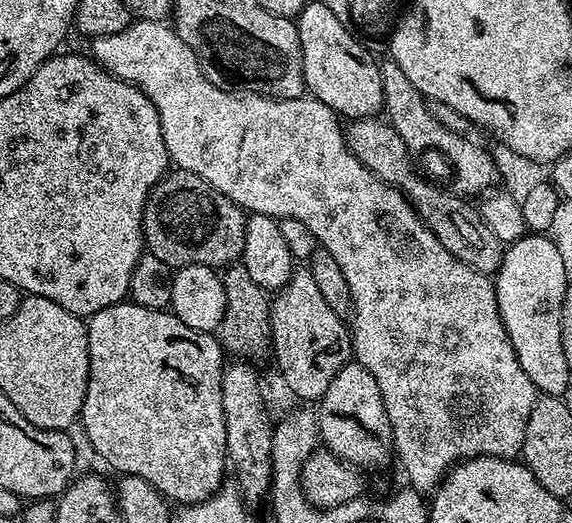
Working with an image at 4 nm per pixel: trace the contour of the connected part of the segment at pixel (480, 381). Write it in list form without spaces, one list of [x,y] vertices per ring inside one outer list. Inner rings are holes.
[[[134,20],[127,28],[123,28],[123,32],[115,32],[115,36],[99,36],[92,39],[91,46],[93,46],[93,50],[91,49],[93,61],[99,63],[104,70],[111,72],[119,80],[139,87],[155,104],[159,112],[169,160],[176,169],[199,175],[203,180],[207,180],[207,184],[211,184],[211,188],[223,192],[223,196],[227,196],[249,214],[270,214],[278,220],[294,218],[307,224],[307,228],[311,228],[311,232],[317,237],[323,249],[331,252],[331,256],[335,256],[335,264],[339,264],[343,272],[343,280],[347,280],[349,289],[351,354],[360,366],[367,368],[367,372],[375,376],[375,384],[379,384],[379,392],[387,408],[387,420],[391,420],[395,458],[396,461],[397,458],[401,461],[401,466],[409,477],[406,478],[408,485],[420,492],[432,492],[441,485],[442,478],[453,469],[454,465],[464,459],[479,456],[516,459],[520,455],[523,436],[527,432],[527,416],[531,416],[531,408],[539,397],[539,392],[535,384],[531,384],[531,376],[523,372],[519,364],[519,356],[515,356],[515,348],[507,336],[507,328],[499,312],[494,279],[488,274],[481,274],[475,268],[463,264],[463,260],[451,256],[451,252],[447,252],[447,248],[439,244],[435,232],[431,232],[431,228],[427,228],[427,224],[418,216],[408,198],[394,186],[388,186],[383,180],[376,178],[349,151],[349,146],[345,142],[342,119],[334,114],[331,108],[327,108],[327,104],[323,104],[318,98],[312,96],[268,98],[262,94],[224,90],[211,84],[211,80],[203,76],[195,52],[191,52],[191,48],[187,48],[187,44],[183,44],[183,40],[177,35],[176,29],[165,22]]]

